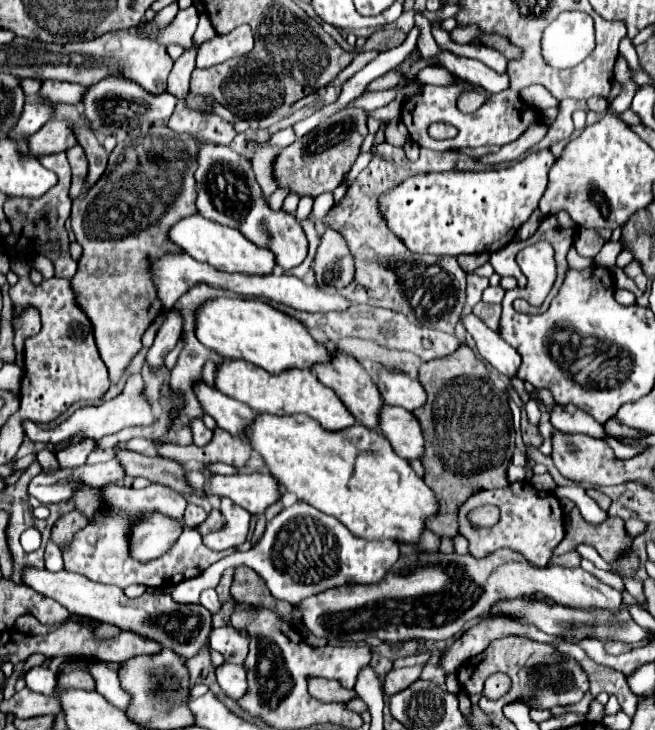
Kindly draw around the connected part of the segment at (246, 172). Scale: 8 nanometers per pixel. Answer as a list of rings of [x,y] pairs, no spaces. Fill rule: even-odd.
[[[200,142],[198,152],[198,170],[196,170],[196,188],[198,188],[198,212],[208,220],[238,228],[254,244],[268,248],[276,254],[276,264],[284,270],[290,270],[304,262],[308,254],[308,240],[300,224],[294,220],[294,214],[282,210],[274,212],[268,208],[262,198],[262,190],[254,178],[252,166],[246,158],[238,156],[228,146],[216,146]]]

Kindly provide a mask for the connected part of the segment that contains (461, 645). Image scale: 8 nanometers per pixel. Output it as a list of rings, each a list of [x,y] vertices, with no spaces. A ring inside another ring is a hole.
[[[482,616],[478,624],[468,628],[460,638],[454,640],[454,644],[442,654],[440,658],[440,668],[446,672],[456,672],[464,660],[470,656],[480,654],[492,640],[502,638],[502,636],[528,636],[538,642],[548,642],[548,644],[560,644],[564,642],[562,636],[550,636],[542,630],[538,630],[532,624],[520,624],[518,620],[508,620],[506,616]]]

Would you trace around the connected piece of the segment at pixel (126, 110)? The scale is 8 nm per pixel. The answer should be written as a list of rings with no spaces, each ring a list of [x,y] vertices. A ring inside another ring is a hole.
[[[116,74],[116,76],[106,76],[104,80],[88,86],[84,92],[82,106],[90,130],[98,130],[106,136],[112,136],[120,128],[130,132],[132,128],[138,126],[158,126],[166,122],[174,112],[176,98],[167,92],[162,92],[160,96],[152,96],[152,92],[144,92],[144,88],[140,88],[140,84],[136,84],[134,80],[120,78]]]

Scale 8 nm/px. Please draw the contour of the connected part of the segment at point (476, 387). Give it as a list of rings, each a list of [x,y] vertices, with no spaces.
[[[468,344],[438,360],[424,362],[420,368],[420,384],[428,392],[424,408],[414,410],[426,438],[422,464],[426,468],[424,482],[440,500],[440,514],[428,520],[428,528],[442,538],[458,534],[458,510],[476,490],[504,488],[508,484],[508,466],[514,454],[512,412],[506,394],[488,378],[486,366],[476,358]]]

